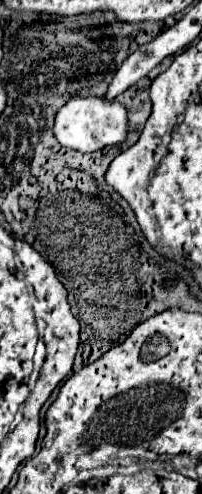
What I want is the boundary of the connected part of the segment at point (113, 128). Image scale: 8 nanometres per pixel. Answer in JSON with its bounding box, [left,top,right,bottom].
[53,98,127,152]

